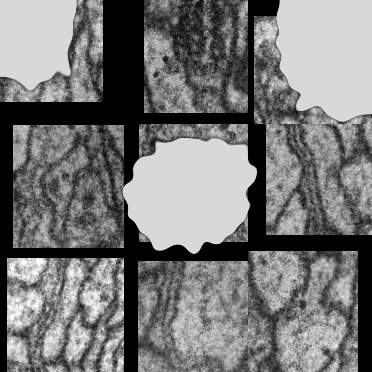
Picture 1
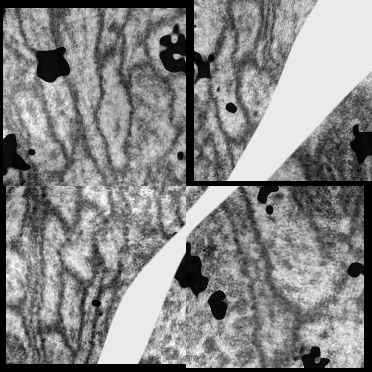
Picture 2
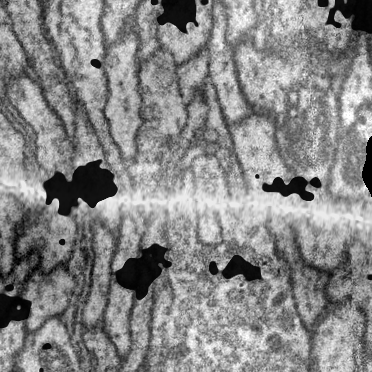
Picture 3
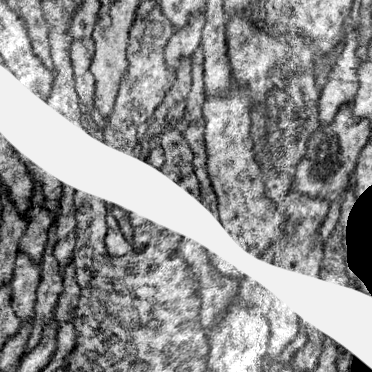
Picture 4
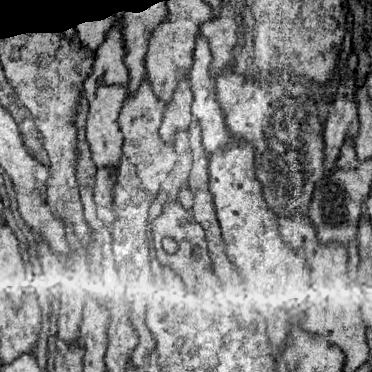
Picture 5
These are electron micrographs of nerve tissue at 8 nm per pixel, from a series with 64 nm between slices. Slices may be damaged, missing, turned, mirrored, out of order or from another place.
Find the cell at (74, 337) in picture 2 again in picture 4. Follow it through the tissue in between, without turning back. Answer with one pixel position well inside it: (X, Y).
(26, 275)

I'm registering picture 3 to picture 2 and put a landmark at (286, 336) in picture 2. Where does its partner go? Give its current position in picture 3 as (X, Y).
(321, 309)

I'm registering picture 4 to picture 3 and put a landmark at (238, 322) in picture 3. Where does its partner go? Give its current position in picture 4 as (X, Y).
(130, 336)

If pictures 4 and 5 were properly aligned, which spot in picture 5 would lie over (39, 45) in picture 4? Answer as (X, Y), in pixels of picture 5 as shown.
(35, 145)

